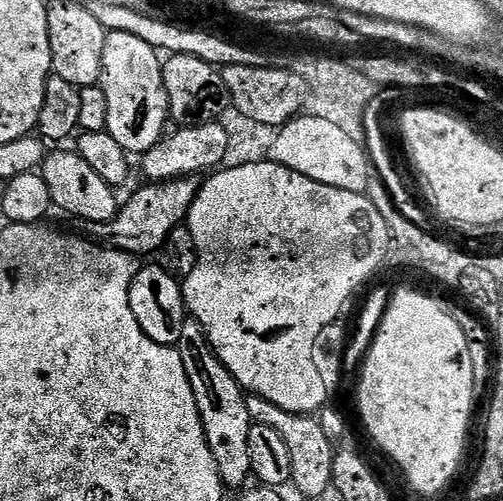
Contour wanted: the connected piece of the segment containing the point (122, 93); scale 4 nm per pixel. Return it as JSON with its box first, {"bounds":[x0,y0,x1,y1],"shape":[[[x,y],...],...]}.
{"bounds":[99,32,171,154],"shape":[[[122,32],[106,35],[99,87],[107,98],[107,130],[127,154],[144,154],[156,148],[166,135],[165,127],[171,124],[162,67],[163,60],[157,49],[147,46],[143,38]]]}

